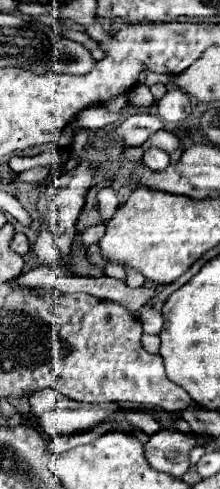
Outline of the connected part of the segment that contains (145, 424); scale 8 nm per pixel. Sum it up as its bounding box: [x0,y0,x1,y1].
[126,411,160,435]

